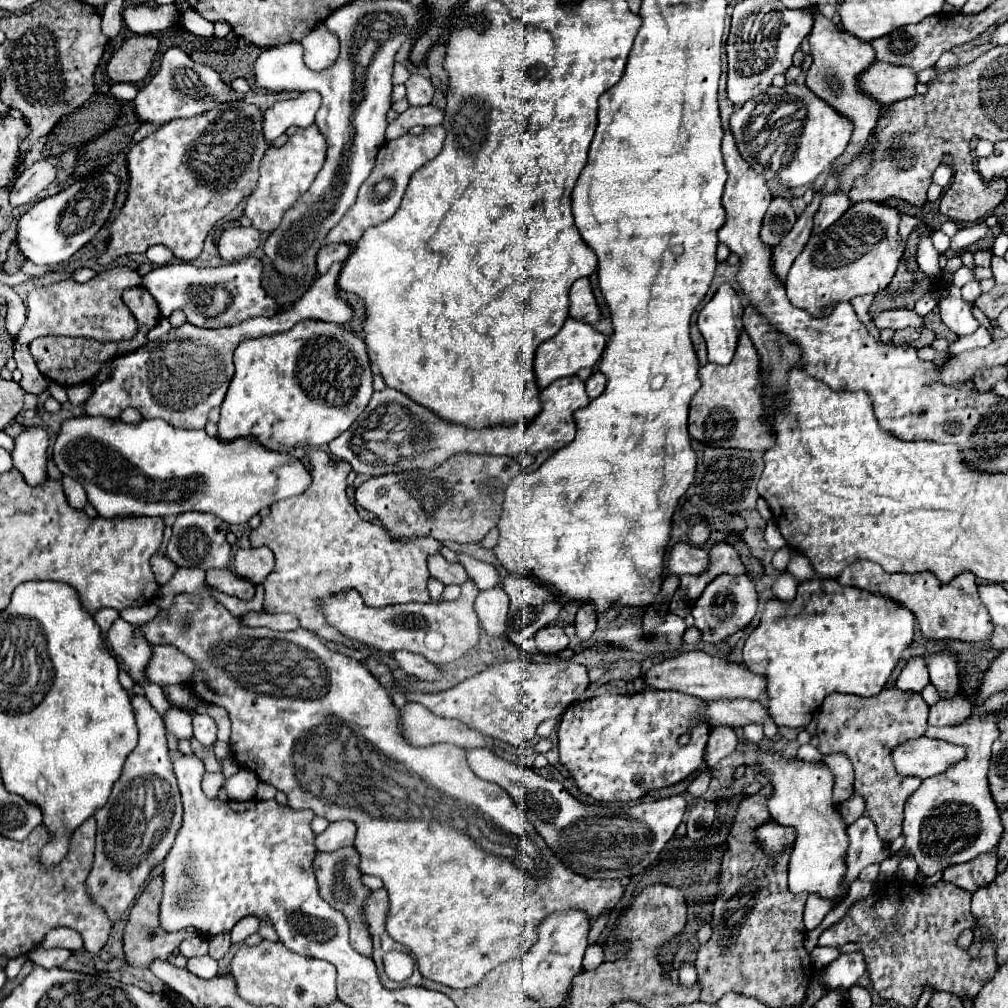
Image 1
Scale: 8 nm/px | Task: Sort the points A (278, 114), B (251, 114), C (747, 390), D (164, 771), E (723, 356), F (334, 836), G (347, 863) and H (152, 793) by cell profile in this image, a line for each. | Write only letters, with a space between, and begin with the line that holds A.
A
B
C
D H
E
F
G

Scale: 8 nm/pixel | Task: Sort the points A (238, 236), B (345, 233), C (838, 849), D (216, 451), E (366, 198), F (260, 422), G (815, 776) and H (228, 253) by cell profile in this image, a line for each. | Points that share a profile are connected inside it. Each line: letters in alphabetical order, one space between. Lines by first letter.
A H
B E
C G
D
F

